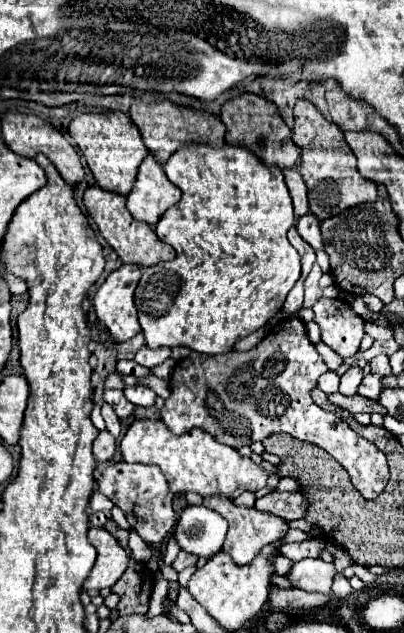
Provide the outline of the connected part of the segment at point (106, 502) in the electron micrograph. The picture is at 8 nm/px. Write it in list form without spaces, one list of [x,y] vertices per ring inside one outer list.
[[[94,492],[92,498],[90,498],[90,512],[98,512],[98,510],[112,510],[114,508],[114,502],[104,496],[102,492]]]

